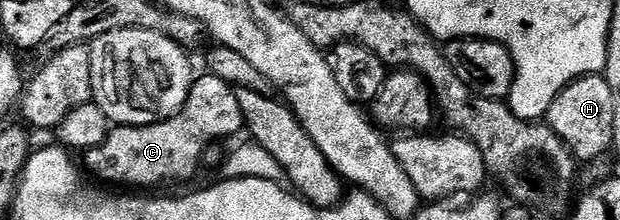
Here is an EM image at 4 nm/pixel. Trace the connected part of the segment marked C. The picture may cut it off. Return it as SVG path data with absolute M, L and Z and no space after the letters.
M210 71L204 72L204 77L196 76L191 82L191 90L176 117L165 119L152 125L121 125L112 128L107 134L105 143L86 150L88 174L108 181L108 186L132 185L135 191L159 191L162 185L175 185L178 181L187 181L199 169L199 161L204 160L205 154L218 137L231 137L238 129L244 128L241 115L241 103L237 103L237 95L232 86L217 79Z

